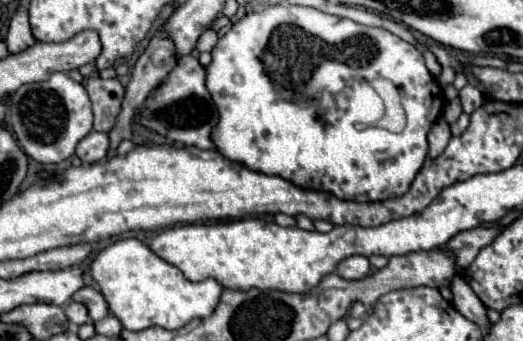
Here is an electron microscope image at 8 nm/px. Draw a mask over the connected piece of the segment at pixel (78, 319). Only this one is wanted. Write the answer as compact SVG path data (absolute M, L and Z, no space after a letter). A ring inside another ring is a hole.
M72 301L72 303L68 303L68 305L64 307L64 311L66 311L68 321L74 323L74 325L84 325L84 323L90 321L88 309L86 309L86 305L82 305L82 303L74 303L74 301Z

